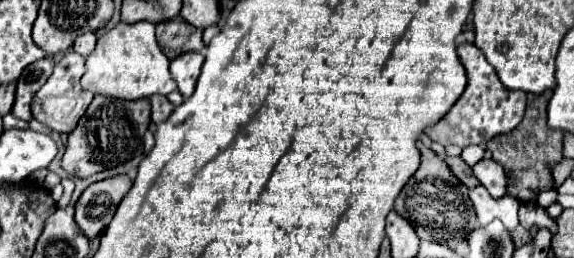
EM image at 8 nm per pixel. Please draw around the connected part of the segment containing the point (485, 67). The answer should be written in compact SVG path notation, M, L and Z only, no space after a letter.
M461 43L457 53L467 71L467 87L465 93L451 107L451 111L445 117L441 117L433 127L427 129L431 141L441 143L443 147L447 145L467 147L467 145L487 143L495 135L513 131L525 115L527 93L517 93L517 91L509 91L507 87L501 87L497 73L493 71L493 67L489 67L489 61L481 55L481 51L475 45Z

